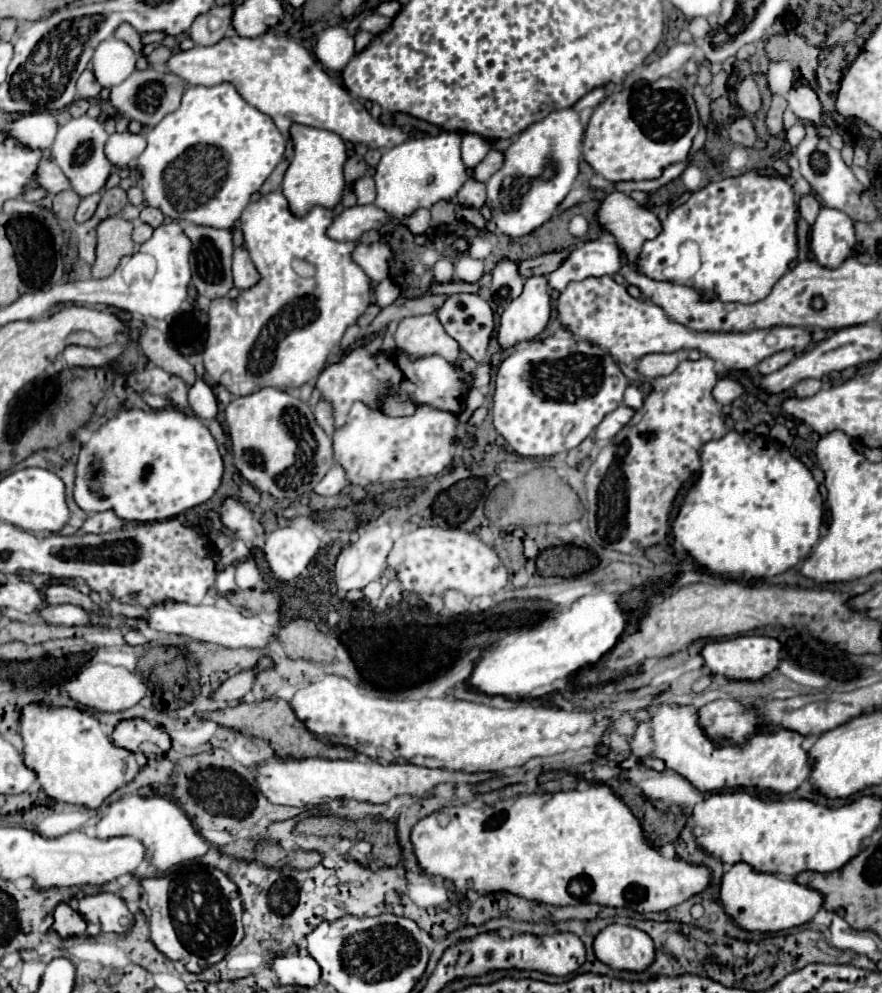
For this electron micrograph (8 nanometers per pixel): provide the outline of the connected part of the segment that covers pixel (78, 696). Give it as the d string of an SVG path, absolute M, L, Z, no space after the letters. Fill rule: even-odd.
M96 663L96 665L84 667L70 683L66 683L66 693L80 705L114 713L114 711L124 711L124 709L134 707L142 697L146 697L150 693L150 687L138 673L134 673L126 667Z

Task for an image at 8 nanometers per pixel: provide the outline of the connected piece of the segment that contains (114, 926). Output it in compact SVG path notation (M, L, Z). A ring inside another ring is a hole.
M114 893L84 895L84 897L80 899L78 911L80 911L80 915L84 915L84 919L100 925L100 929L102 929L104 933L120 933L120 935L122 935L122 933L128 929L128 927L126 927L126 917L130 917L130 921L132 921L132 915L130 915L124 899L122 899L122 897L116 897Z

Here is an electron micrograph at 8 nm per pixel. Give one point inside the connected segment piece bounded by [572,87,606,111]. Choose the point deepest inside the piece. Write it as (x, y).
(591, 99)

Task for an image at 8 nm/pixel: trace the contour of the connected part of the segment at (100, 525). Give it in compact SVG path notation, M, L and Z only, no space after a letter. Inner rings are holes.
M102 511L102 513L88 515L88 519L80 527L80 533L108 533L108 531L120 529L122 525L124 523L114 513Z

